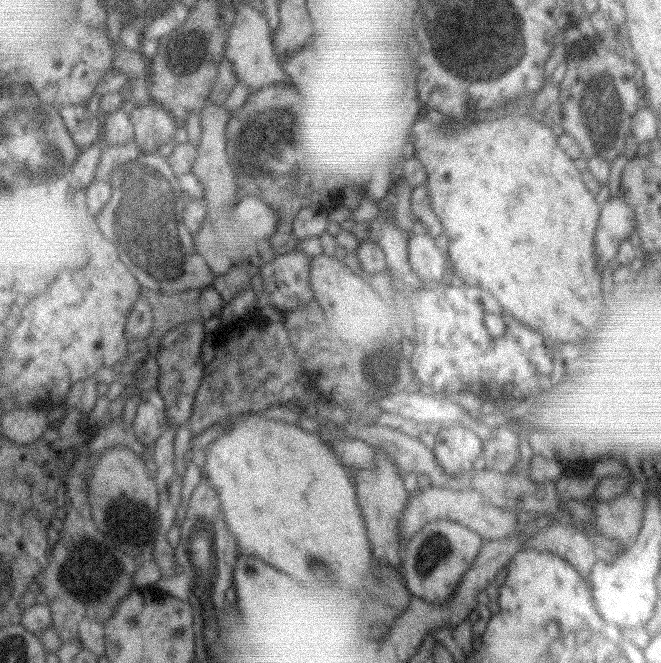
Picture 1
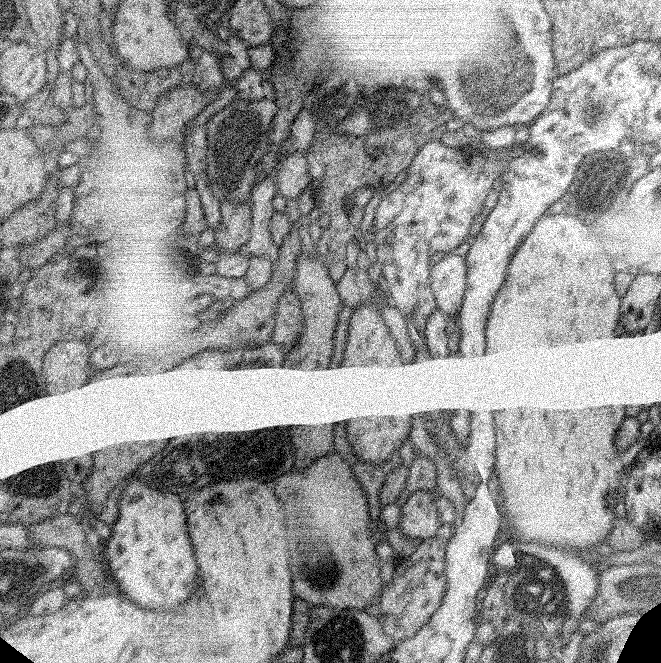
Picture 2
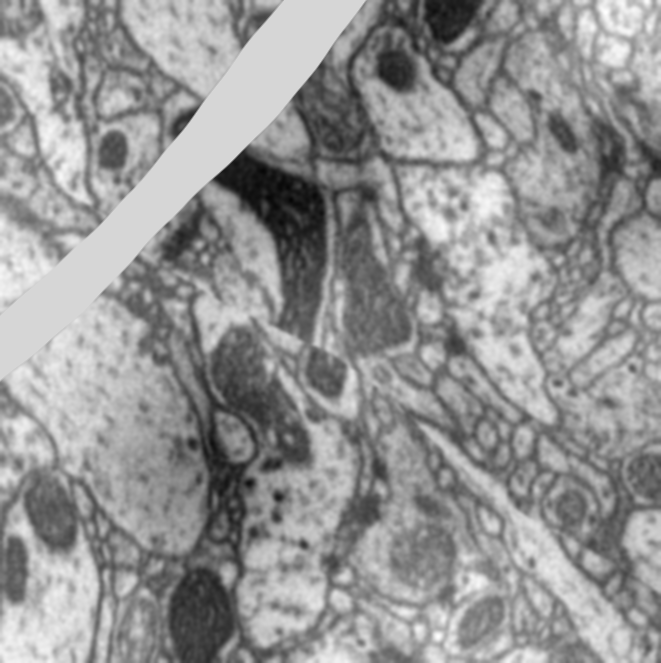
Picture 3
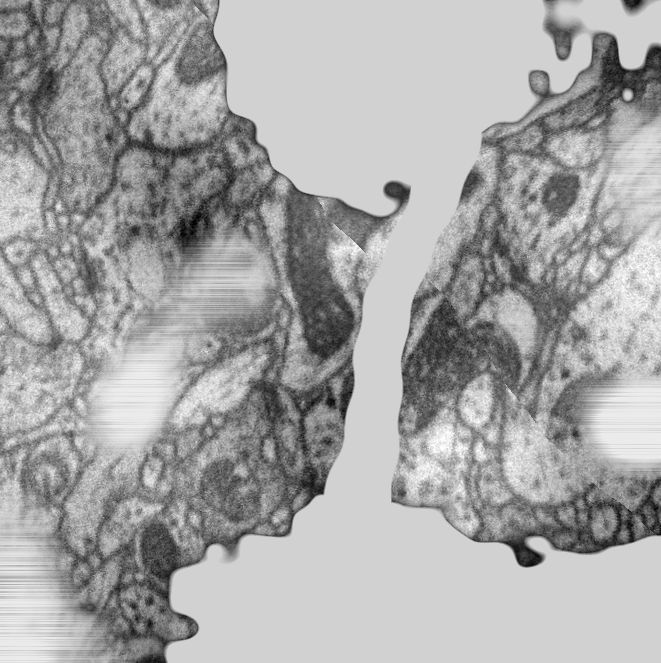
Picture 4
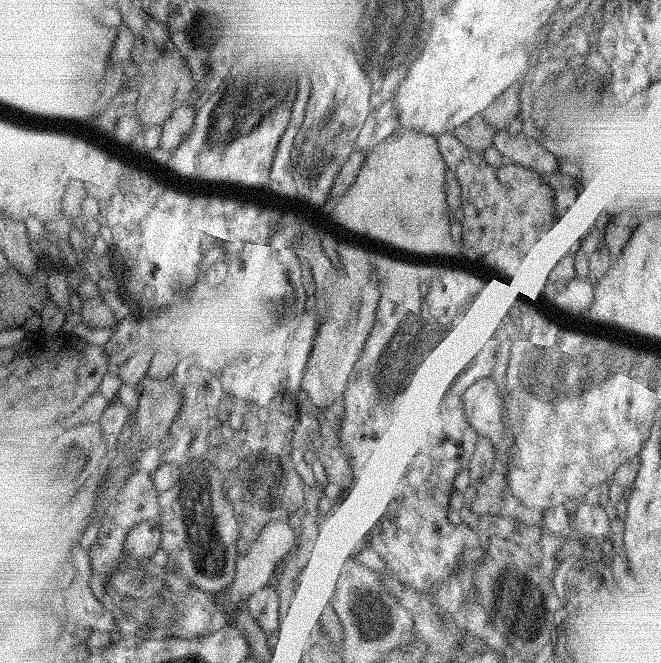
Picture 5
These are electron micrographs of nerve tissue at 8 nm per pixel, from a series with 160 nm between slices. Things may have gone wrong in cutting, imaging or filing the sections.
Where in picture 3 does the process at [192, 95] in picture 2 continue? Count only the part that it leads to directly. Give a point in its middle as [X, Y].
[610, 355]

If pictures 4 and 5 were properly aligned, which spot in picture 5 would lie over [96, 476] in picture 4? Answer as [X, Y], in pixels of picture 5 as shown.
[110, 471]

